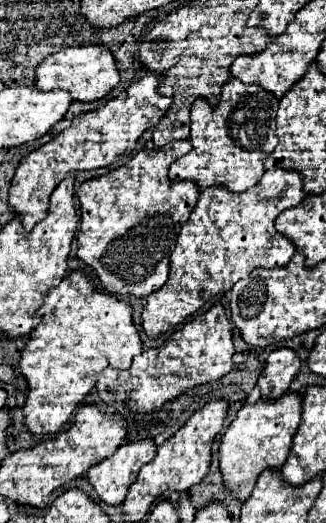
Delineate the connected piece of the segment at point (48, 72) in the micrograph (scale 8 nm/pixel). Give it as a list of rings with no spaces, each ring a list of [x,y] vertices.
[[[86,45],[86,47],[66,47],[50,57],[44,59],[44,63],[40,63],[36,67],[36,87],[40,91],[54,91],[54,89],[62,89],[68,91],[72,101],[98,101],[104,99],[116,85],[118,85],[120,77],[118,77],[118,69],[116,69],[116,61],[114,55],[110,53],[110,49],[106,45]]]

